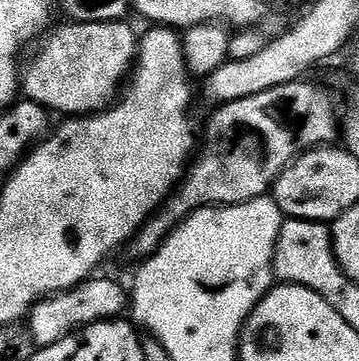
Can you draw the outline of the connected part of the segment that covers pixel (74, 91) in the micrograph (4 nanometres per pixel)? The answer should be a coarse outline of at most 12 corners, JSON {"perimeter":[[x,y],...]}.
{"perimeter":[[66,22],[20,76],[61,117],[112,107],[138,32]]}

